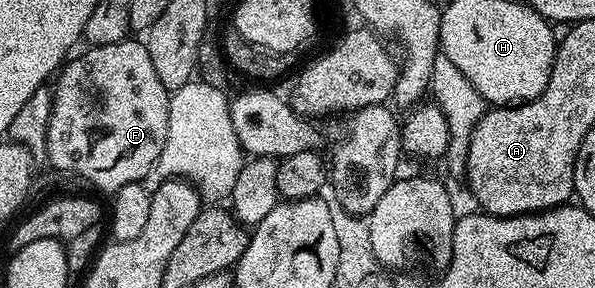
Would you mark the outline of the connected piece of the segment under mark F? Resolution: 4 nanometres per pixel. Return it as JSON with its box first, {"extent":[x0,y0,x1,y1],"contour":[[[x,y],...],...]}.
{"extent":[45,37,170,193],"contour":[[[127,37],[118,43],[90,46],[86,55],[70,58],[60,68],[53,91],[53,112],[47,129],[45,159],[57,171],[70,171],[90,179],[101,191],[112,193],[123,189],[123,185],[140,183],[148,177],[167,141],[169,124],[170,92],[155,74],[151,65],[151,53],[147,53],[144,42]]]}

